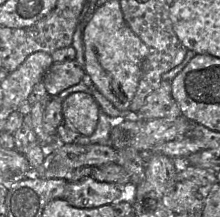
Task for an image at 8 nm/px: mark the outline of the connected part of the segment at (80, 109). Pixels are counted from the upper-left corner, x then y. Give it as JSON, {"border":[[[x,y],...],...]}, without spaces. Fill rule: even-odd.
{"border":[[[75,92],[62,102],[63,123],[79,135],[90,136],[99,120],[99,105],[90,93]]]}

